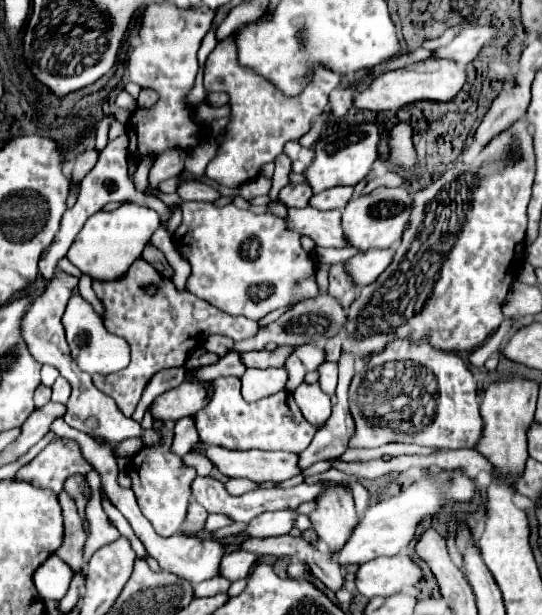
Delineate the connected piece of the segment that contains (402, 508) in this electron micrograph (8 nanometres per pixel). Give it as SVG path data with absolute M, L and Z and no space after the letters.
M440 471L432 479L422 479L414 485L410 485L406 491L402 491L396 497L386 497L386 499L370 505L366 515L352 529L344 547L340 551L330 551L330 557L340 567L344 567L350 563L360 565L360 563L366 563L380 555L396 555L400 549L404 549L414 539L414 535L416 535L414 527L424 517L436 515L446 501L472 501L472 497L474 497L472 479L468 479L462 473Z

